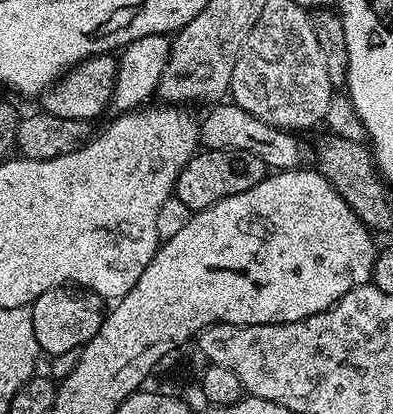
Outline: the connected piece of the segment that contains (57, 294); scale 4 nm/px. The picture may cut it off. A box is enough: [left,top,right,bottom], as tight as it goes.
[30,285,105,357]

